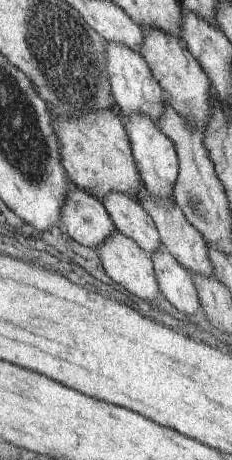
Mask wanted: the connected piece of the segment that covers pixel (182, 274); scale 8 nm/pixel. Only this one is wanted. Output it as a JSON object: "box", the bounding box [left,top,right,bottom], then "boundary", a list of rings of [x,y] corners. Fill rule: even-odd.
{"box":[150,248,202,315],"boundary":[[[166,248],[150,254],[162,294],[177,309],[191,315],[202,307],[192,271],[184,267]]]}

